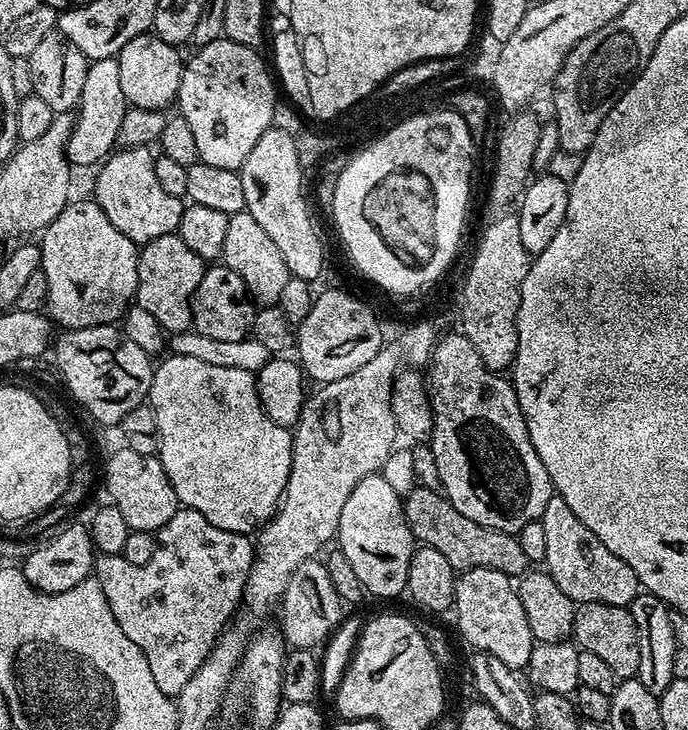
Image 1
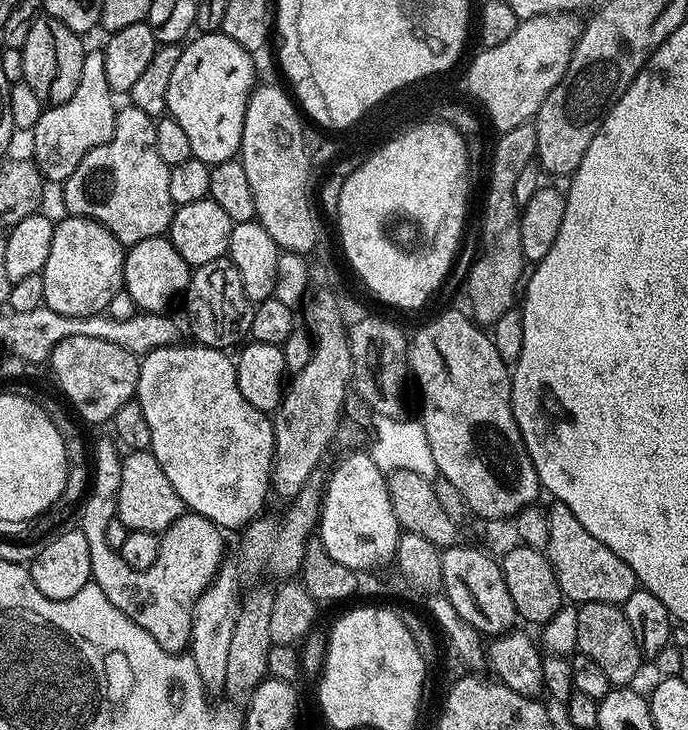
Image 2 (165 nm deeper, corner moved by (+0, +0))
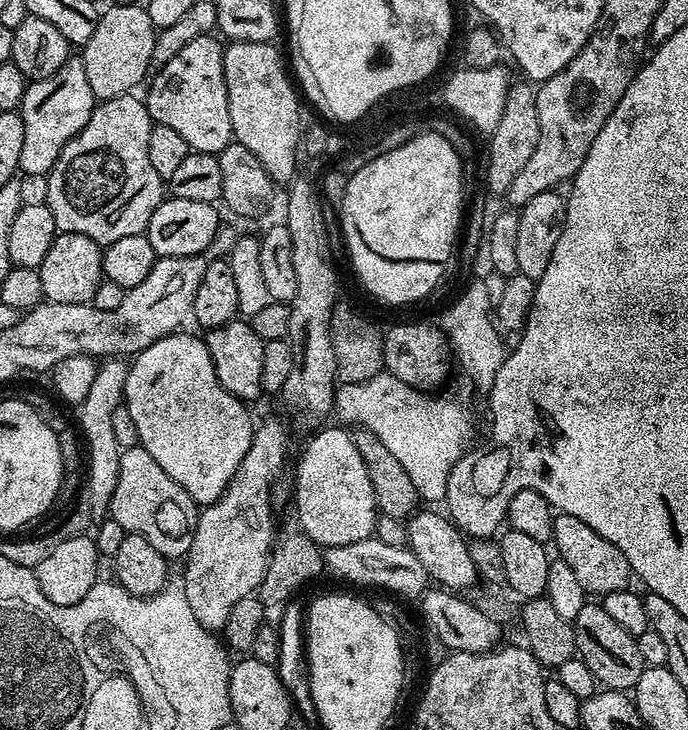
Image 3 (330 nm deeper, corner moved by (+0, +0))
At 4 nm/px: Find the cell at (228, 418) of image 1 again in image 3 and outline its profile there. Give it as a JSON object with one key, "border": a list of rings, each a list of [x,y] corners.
{"border":[[[177,330],[136,353],[128,364],[122,402],[130,410],[130,418],[134,418],[134,426],[138,426],[139,447],[147,450],[150,458],[154,458],[178,486],[185,488],[197,505],[213,504],[223,494],[230,478],[234,478],[234,470],[238,470],[242,458],[246,458],[246,450],[250,450],[254,419],[248,413],[249,405],[220,385],[210,350],[199,335],[187,336],[184,330]]]}

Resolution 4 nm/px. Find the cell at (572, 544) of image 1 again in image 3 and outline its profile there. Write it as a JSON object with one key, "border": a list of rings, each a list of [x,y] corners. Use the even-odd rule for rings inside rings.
{"border":[[[565,512],[553,515],[554,530],[551,543],[556,544],[555,555],[570,566],[570,571],[578,577],[578,583],[582,585],[585,593],[602,598],[614,590],[622,590],[629,587],[633,579],[632,567],[626,562],[622,550],[614,546],[614,542],[606,542],[598,530],[590,530],[586,522],[581,522]],[[629,580],[629,581],[628,581]]]}

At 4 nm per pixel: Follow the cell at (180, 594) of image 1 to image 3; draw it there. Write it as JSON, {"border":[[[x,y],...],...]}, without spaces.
{"border":[[[104,358],[99,361],[94,383],[90,386],[90,391],[86,393],[86,398],[78,406],[80,412],[80,428],[82,440],[88,443],[86,448],[86,492],[88,497],[86,503],[92,510],[93,521],[99,522],[105,519],[110,508],[110,497],[114,486],[118,482],[118,466],[120,465],[121,449],[118,441],[114,439],[113,415],[114,410],[124,399],[124,387],[128,377],[128,364],[120,358]]]}

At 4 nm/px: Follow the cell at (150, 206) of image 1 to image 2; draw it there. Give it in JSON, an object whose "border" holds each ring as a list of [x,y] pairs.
{"border":[[[131,106],[121,107],[116,113],[110,142],[94,146],[94,150],[74,166],[74,174],[63,181],[63,211],[69,216],[85,216],[98,222],[110,230],[122,246],[165,235],[172,227],[174,205],[170,198],[170,166],[158,155],[155,129],[153,117]]]}

